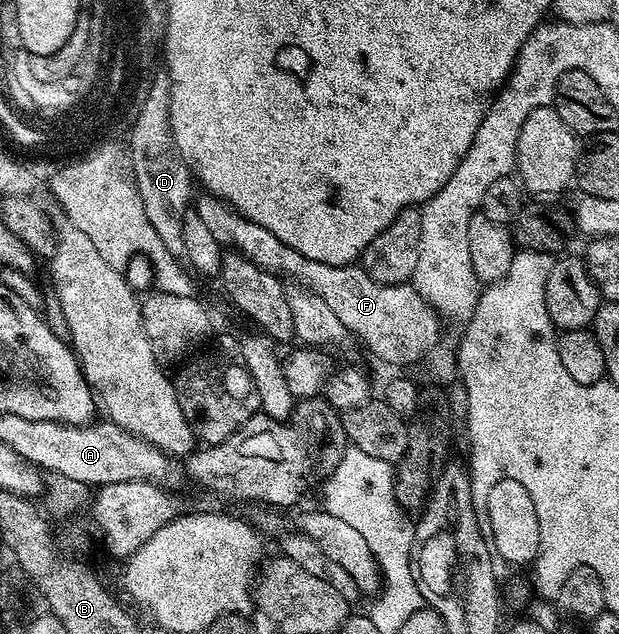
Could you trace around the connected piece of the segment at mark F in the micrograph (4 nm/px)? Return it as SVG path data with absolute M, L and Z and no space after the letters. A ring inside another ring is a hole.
M197 193L194 209L221 247L239 252L243 258L250 260L250 264L269 270L281 280L302 285L326 300L351 337L356 342L360 341L378 361L388 366L412 366L437 345L435 342L440 338L441 315L417 292L415 286L387 286L375 282L360 264L335 266L310 260L282 244L282 240L266 232L262 224L254 224L254 220L243 218L228 203L221 202L210 193Z

